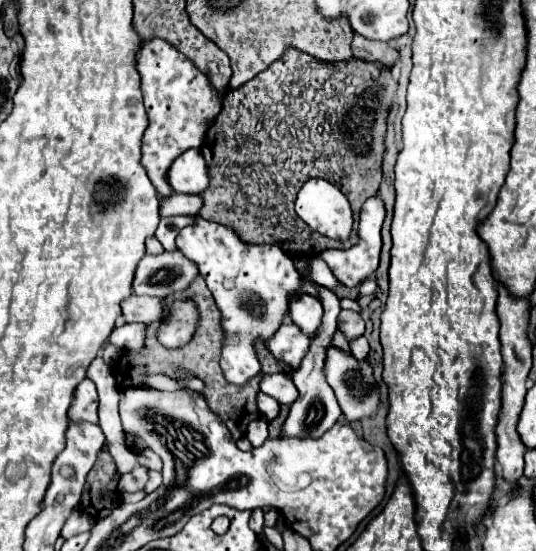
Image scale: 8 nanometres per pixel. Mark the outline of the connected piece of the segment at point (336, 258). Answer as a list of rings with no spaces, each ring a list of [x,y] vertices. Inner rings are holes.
[[[372,197],[368,199],[364,205],[362,205],[362,210],[359,219],[359,241],[346,249],[346,251],[338,251],[338,249],[328,249],[328,251],[322,251],[320,253],[320,259],[324,259],[328,263],[328,267],[332,269],[334,277],[346,285],[346,287],[356,287],[360,285],[366,277],[370,277],[376,269],[378,269],[378,259],[380,259],[380,227],[384,223],[384,203],[380,197]]]

